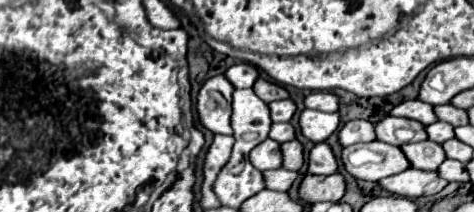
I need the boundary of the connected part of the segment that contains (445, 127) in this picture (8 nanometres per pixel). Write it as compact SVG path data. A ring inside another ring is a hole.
M435 121L431 125L425 125L425 131L427 131L427 137L445 137L445 139L431 139L435 143L443 143L443 141L455 137L453 127L449 123L445 123L445 121Z

